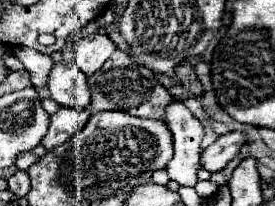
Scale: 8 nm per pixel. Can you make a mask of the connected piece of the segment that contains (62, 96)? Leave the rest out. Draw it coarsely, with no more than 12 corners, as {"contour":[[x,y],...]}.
{"contour":[[56,62],[48,76],[52,100],[84,110],[90,104],[86,74]]}

